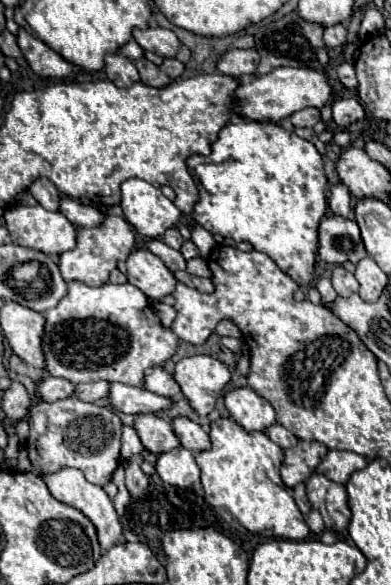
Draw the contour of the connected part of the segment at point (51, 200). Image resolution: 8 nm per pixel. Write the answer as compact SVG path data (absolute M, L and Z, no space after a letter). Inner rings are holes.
M38 179L34 181L34 185L30 187L30 193L32 197L44 207L44 209L50 209L50 211L58 211L60 207L60 193L58 189L54 189L54 185L48 181L48 179Z

